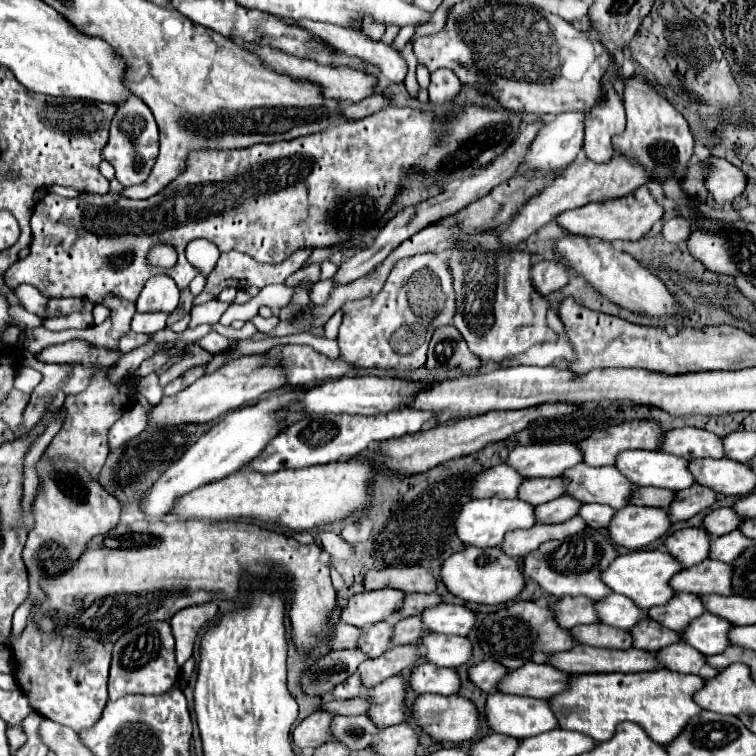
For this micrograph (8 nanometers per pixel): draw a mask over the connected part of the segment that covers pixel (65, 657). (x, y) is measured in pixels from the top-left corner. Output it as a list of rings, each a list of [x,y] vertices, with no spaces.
[[[28,622],[22,636],[12,644],[16,660],[16,680],[22,692],[30,698],[30,704],[44,716],[62,726],[68,726],[76,732],[92,728],[108,702],[108,668],[110,668],[110,650],[98,640],[66,640],[62,636],[44,636],[36,632],[34,624]]]

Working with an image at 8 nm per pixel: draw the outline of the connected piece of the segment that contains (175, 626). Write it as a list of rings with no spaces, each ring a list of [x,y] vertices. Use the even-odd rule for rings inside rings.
[[[202,604],[202,606],[194,606],[194,608],[184,608],[180,612],[176,612],[176,616],[172,616],[170,626],[172,626],[172,634],[176,638],[176,662],[178,666],[182,666],[194,650],[194,642],[198,638],[200,628],[218,614],[218,606],[212,604]]]

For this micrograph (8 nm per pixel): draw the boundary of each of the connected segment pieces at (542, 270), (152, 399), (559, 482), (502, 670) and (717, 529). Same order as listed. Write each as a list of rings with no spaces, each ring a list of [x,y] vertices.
[[[538,262],[532,266],[532,286],[538,294],[548,296],[568,282],[568,270],[558,262]]]
[[[150,374],[146,378],[142,378],[138,382],[138,392],[150,402],[150,404],[158,404],[162,398],[162,386],[158,384],[158,376]]]
[[[562,476],[556,478],[532,478],[524,482],[524,488],[520,488],[520,500],[528,500],[530,504],[544,504],[548,500],[554,500],[558,496],[566,494],[566,482]]]
[[[488,658],[488,660],[472,666],[468,674],[470,674],[470,680],[472,680],[478,688],[482,688],[482,690],[488,692],[488,694],[494,694],[494,692],[498,692],[500,682],[502,682],[504,676],[508,674],[508,668],[502,666],[502,664],[496,662],[496,660]]]
[[[718,508],[718,510],[712,510],[706,518],[704,518],[704,528],[710,532],[712,538],[718,538],[718,536],[724,536],[732,530],[736,530],[740,524],[742,524],[742,516],[738,516],[734,512],[734,508]]]

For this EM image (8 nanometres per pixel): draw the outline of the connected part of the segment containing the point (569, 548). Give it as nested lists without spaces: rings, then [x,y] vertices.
[[[592,528],[584,530],[582,534],[564,538],[564,540],[550,540],[544,542],[536,552],[530,552],[524,558],[524,574],[538,582],[548,594],[556,598],[564,596],[588,596],[592,600],[606,598],[612,590],[604,588],[602,572],[616,560],[618,552],[612,540]]]

